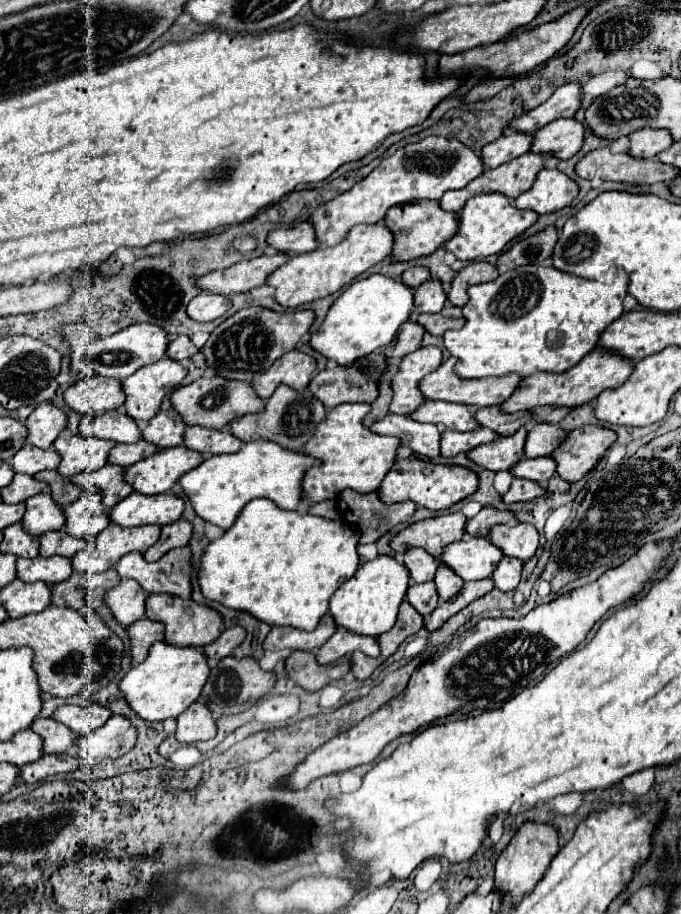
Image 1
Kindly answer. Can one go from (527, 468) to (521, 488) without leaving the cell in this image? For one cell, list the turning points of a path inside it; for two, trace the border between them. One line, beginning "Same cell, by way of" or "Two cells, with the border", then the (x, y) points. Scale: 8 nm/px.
Two cells, with the border (515, 478), (519, 477), (522, 479), (529, 479), (531, 482), (540, 483)

